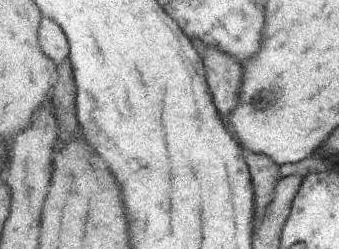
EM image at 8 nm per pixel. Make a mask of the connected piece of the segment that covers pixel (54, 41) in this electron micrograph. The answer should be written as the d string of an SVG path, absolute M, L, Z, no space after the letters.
M44 17L40 26L39 42L43 52L57 64L70 56L70 42L65 31L54 20Z

